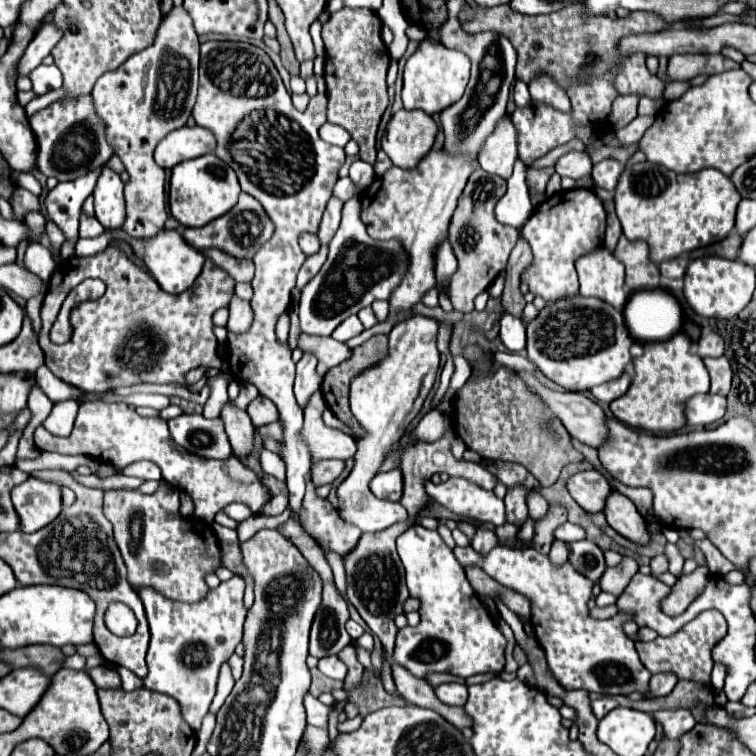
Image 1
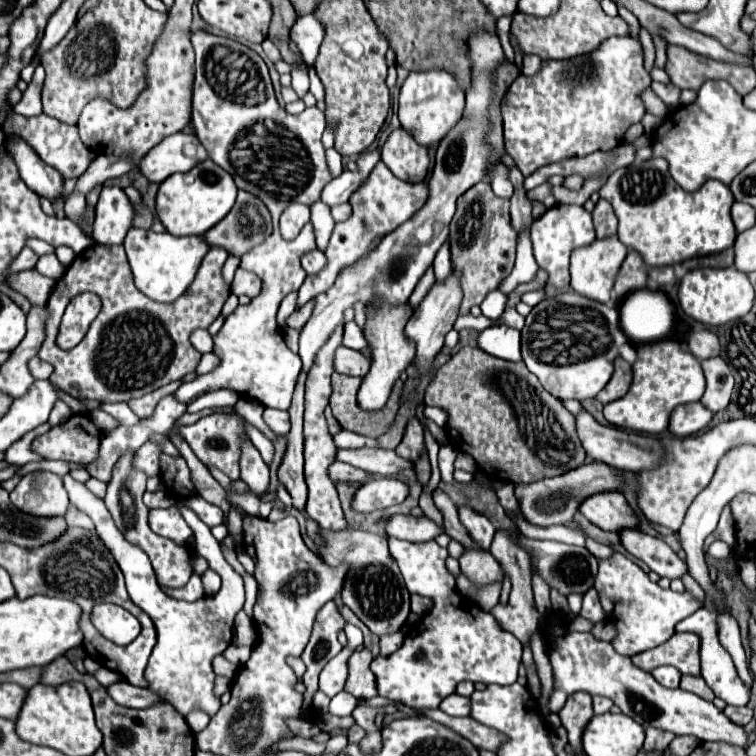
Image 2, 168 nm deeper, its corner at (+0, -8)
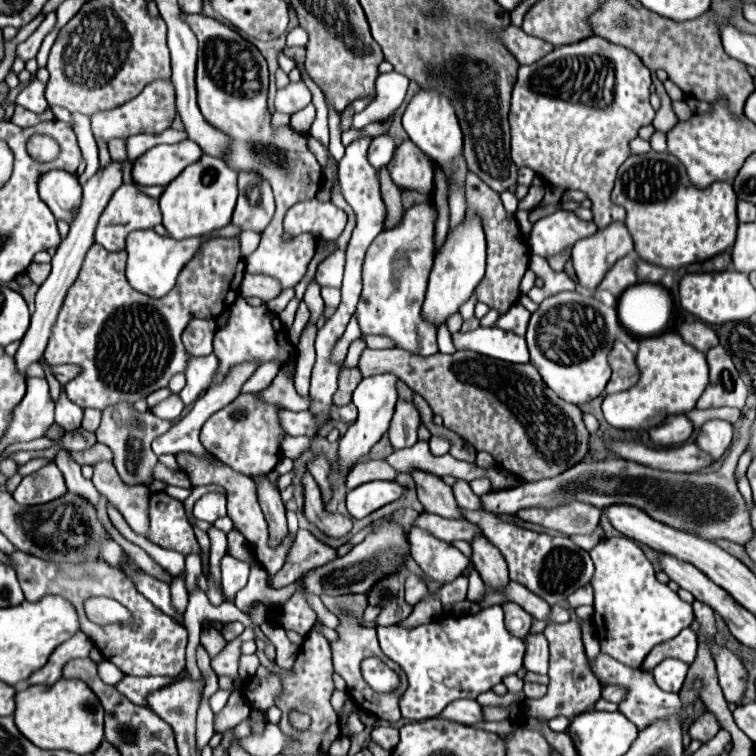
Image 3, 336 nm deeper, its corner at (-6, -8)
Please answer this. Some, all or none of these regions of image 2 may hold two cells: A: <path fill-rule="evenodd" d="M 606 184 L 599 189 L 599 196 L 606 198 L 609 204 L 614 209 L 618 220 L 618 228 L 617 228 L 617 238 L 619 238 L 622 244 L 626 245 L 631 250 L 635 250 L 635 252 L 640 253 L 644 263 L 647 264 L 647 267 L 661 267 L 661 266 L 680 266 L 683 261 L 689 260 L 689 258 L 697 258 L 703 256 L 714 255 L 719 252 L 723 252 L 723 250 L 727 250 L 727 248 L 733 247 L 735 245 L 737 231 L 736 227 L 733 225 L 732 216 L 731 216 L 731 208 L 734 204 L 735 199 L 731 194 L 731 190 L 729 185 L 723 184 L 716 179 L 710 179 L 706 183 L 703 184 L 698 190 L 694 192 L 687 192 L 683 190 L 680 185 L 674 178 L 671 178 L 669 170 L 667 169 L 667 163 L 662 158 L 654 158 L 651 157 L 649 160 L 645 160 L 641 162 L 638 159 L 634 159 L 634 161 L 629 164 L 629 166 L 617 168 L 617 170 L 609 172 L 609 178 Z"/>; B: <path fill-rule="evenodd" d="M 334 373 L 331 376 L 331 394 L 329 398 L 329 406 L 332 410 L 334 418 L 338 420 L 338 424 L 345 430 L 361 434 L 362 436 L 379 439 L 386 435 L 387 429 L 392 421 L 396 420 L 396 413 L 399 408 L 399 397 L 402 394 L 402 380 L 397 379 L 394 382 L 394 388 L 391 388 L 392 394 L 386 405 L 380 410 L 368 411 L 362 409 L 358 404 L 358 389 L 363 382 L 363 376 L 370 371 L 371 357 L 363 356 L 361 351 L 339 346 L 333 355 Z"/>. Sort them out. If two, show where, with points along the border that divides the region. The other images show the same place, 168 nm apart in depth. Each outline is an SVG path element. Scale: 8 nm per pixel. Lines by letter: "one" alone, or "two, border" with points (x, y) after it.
A: one
B: two, border (334, 371), (348, 375), (362, 377)

